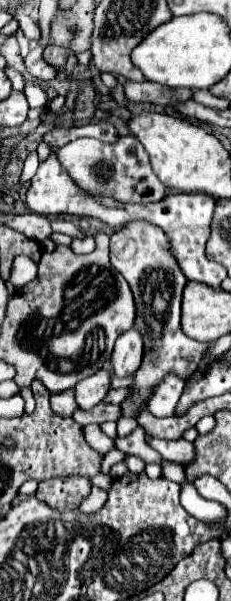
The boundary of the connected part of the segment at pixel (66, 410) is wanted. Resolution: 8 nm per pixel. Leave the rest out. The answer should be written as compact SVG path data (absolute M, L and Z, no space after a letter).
M66 390L66 392L60 392L60 394L52 394L50 396L50 404L52 404L52 410L56 414L60 414L60 416L72 416L74 410L78 408L72 390Z

